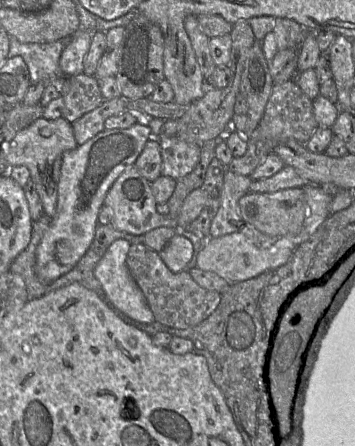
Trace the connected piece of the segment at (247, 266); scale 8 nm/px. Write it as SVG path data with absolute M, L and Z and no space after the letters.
M234 232L220 237L209 237L197 255L197 267L211 271L223 277L229 283L253 278L267 270L285 264L299 244L294 243L294 236L279 237L269 247L259 247L244 234Z

